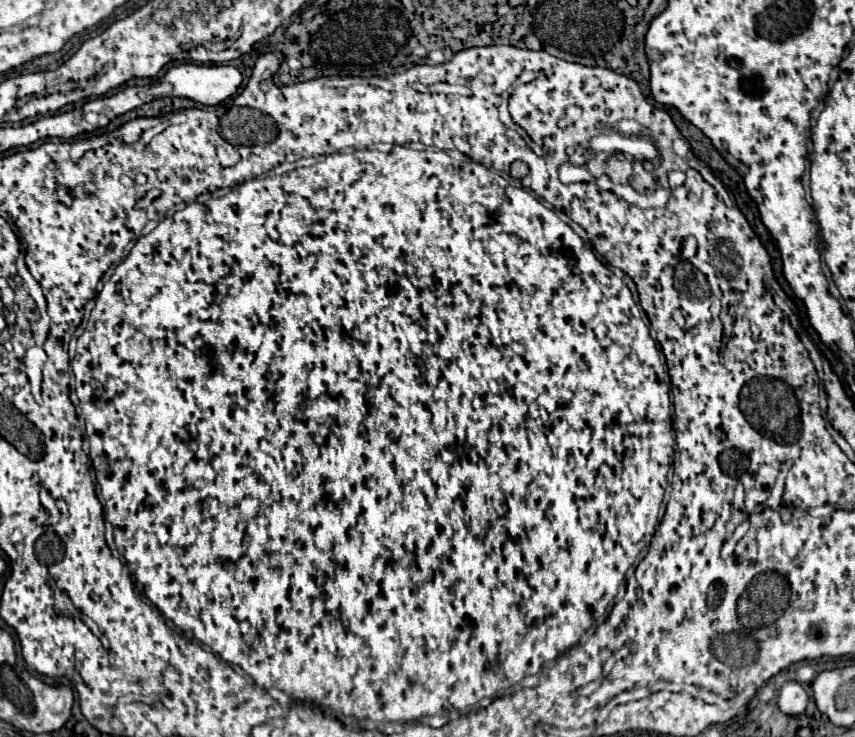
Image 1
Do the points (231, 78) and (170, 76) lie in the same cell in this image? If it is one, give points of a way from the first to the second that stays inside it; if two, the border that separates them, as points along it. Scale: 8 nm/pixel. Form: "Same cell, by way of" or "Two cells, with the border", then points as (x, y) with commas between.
Same cell, by way of (201, 77)

